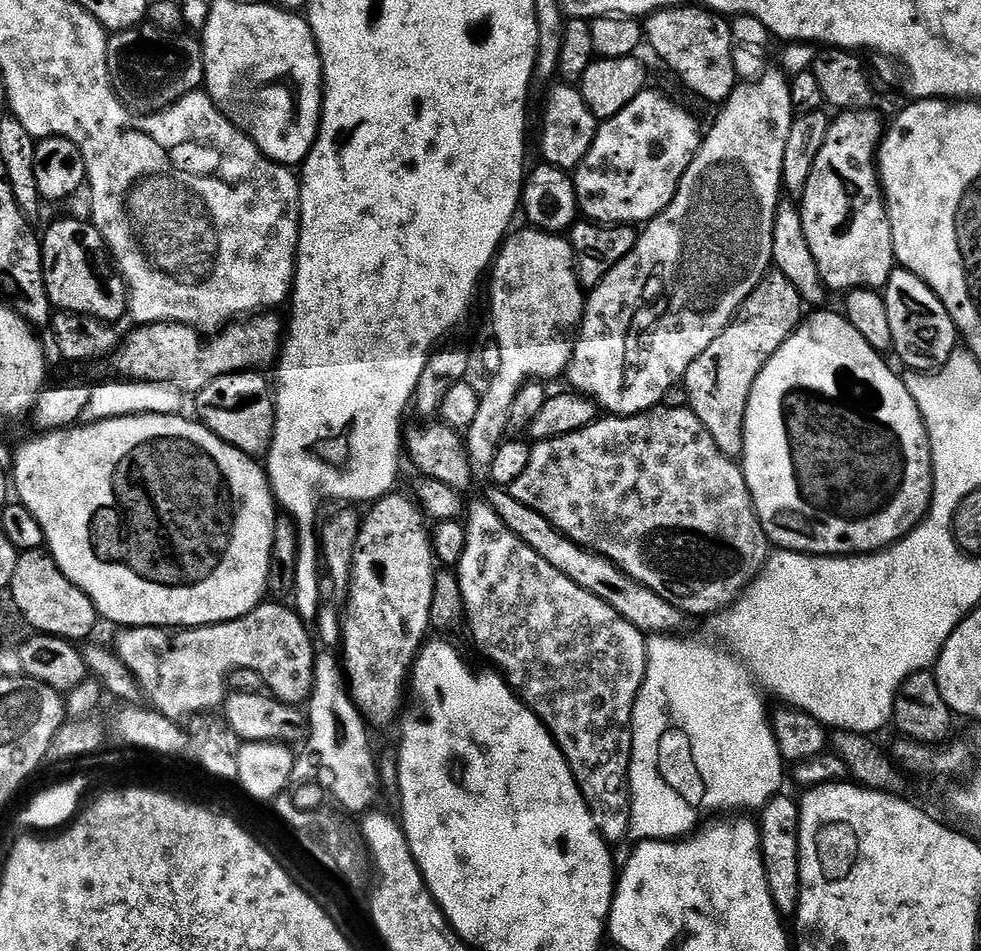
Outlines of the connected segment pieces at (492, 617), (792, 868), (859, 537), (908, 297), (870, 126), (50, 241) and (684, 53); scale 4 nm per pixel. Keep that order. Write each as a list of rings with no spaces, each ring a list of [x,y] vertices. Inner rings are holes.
[[[487,506],[476,508],[466,516],[466,546],[462,550],[462,558],[458,565],[458,577],[461,588],[461,598],[464,603],[464,615],[466,628],[472,631],[472,640],[476,648],[489,660],[491,667],[500,674],[505,684],[519,696],[520,701],[538,717],[544,728],[551,734],[552,740],[560,747],[560,753],[572,770],[572,776],[576,779],[576,786],[580,789],[582,798],[586,800],[586,809],[592,816],[592,827],[596,828],[599,836],[609,845],[616,846],[620,839],[628,836],[628,806],[629,799],[626,795],[626,781],[628,779],[628,756],[626,745],[630,740],[632,726],[632,707],[639,696],[640,686],[643,683],[644,674],[647,670],[647,643],[645,633],[626,622],[619,616],[610,605],[602,602],[594,594],[582,590],[570,578],[566,578],[550,562],[546,562],[530,546],[526,546],[517,538],[509,528],[496,517],[496,512]]]
[[[777,794],[763,805],[758,812],[758,827],[760,830],[760,853],[764,859],[765,878],[768,880],[768,889],[772,895],[772,901],[777,909],[784,914],[792,914],[796,911],[796,904],[800,901],[800,855],[798,842],[800,836],[800,806],[795,799]]]
[[[820,312],[812,317],[805,319],[800,327],[784,341],[784,345],[778,349],[773,356],[768,358],[764,368],[758,374],[758,378],[752,383],[752,389],[748,395],[748,405],[744,411],[744,438],[742,441],[742,471],[744,473],[744,482],[748,487],[748,493],[752,495],[752,508],[756,511],[756,516],[760,519],[762,530],[768,535],[769,541],[777,549],[786,552],[802,552],[809,556],[851,556],[853,554],[871,554],[878,552],[882,548],[895,543],[901,539],[902,533],[909,527],[908,519],[911,516],[920,518],[928,511],[930,503],[930,493],[932,491],[932,470],[931,470],[931,453],[928,450],[928,432],[924,429],[924,420],[920,417],[918,406],[914,398],[909,394],[908,387],[905,386],[903,379],[884,361],[885,357],[879,352],[875,352],[868,342],[852,326],[848,320],[840,314],[835,316],[832,312]]]
[[[911,274],[895,277],[892,289],[883,293],[886,318],[892,335],[892,348],[914,372],[929,373],[939,369],[958,348],[956,324],[946,306],[929,290],[924,280]],[[889,291],[889,292],[888,292]],[[957,340],[957,344],[956,344]]]
[[[844,110],[831,125],[827,125],[825,140],[816,151],[816,158],[807,180],[803,181],[804,201],[798,215],[800,229],[804,231],[804,241],[816,263],[816,271],[821,281],[828,282],[835,268],[844,264],[844,252],[885,252],[892,251],[892,231],[888,214],[882,199],[882,189],[878,183],[878,172],[873,167],[878,156],[882,139],[882,124],[872,110]]]
[[[56,220],[42,234],[42,251],[44,254],[44,285],[53,309],[77,318],[113,322],[126,316],[126,290],[121,277],[111,267],[107,268],[78,237],[72,233],[72,224],[68,220]]]
[[[686,6],[655,12],[643,21],[642,31],[652,52],[697,96],[708,104],[723,105],[738,83],[732,66],[732,35],[719,15],[703,7]]]

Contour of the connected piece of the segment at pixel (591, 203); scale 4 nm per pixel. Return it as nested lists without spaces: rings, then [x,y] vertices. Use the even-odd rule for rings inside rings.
[[[641,94],[620,113],[599,125],[593,144],[574,172],[574,204],[583,219],[596,226],[647,225],[670,206],[680,179],[702,143],[702,128],[682,108],[664,98]]]

